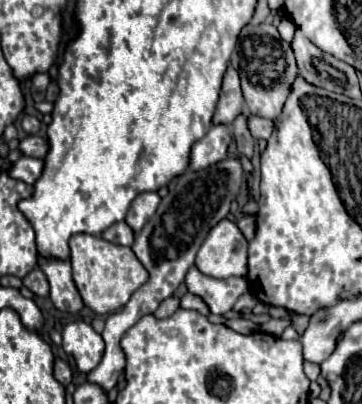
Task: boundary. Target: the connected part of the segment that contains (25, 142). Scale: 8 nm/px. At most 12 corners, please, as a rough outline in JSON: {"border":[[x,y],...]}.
{"border":[[28,135],[18,149],[24,157],[46,157],[46,139]]}

